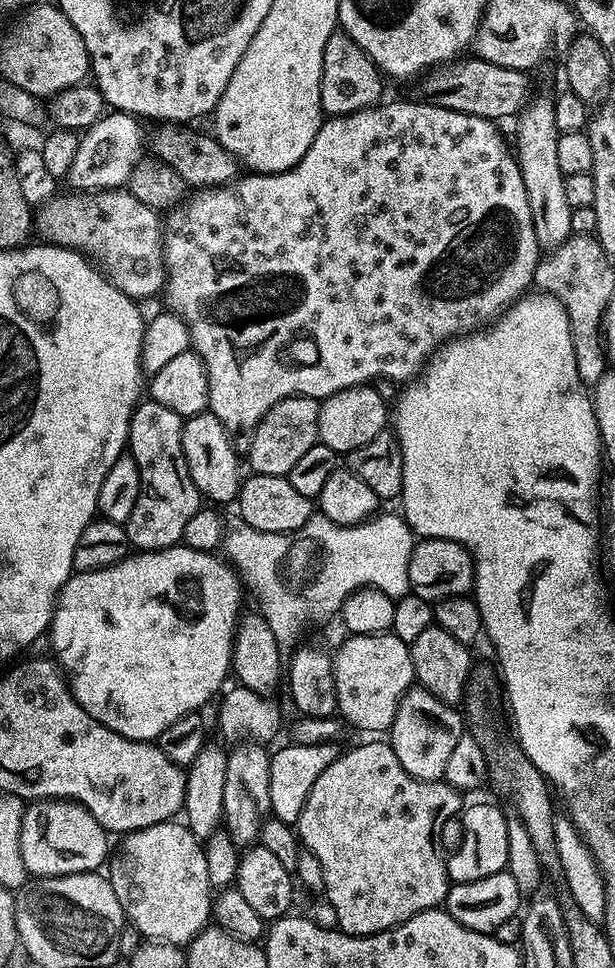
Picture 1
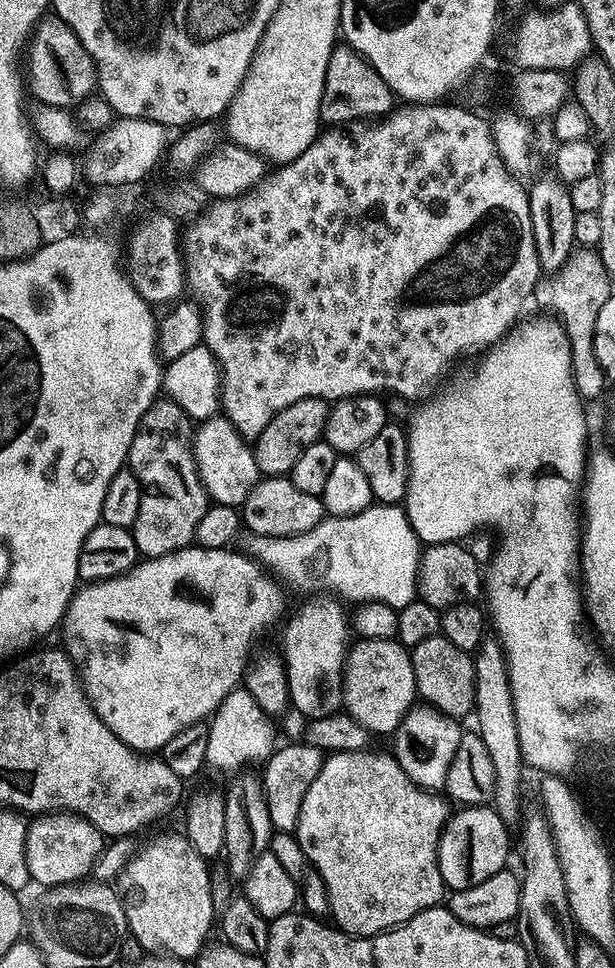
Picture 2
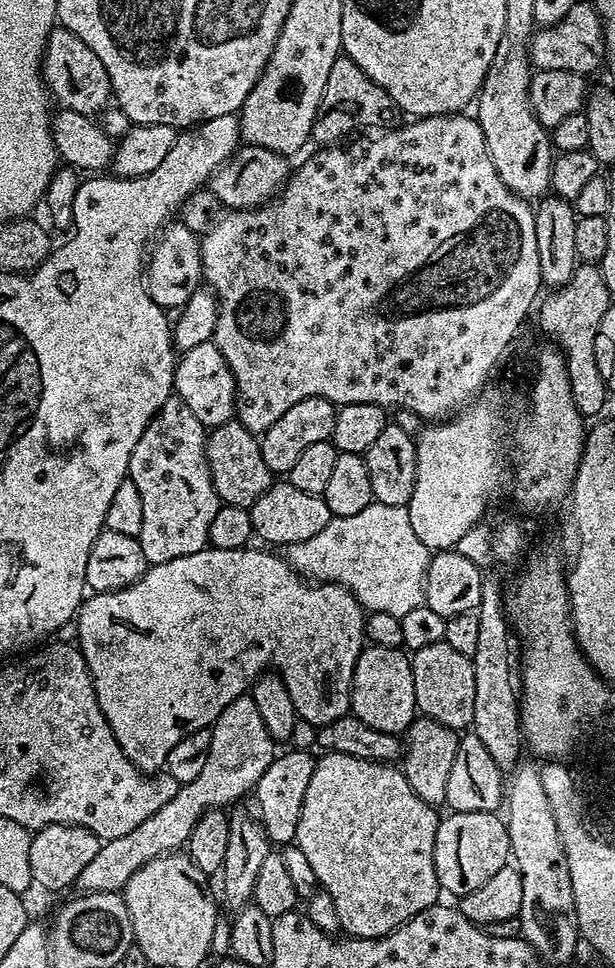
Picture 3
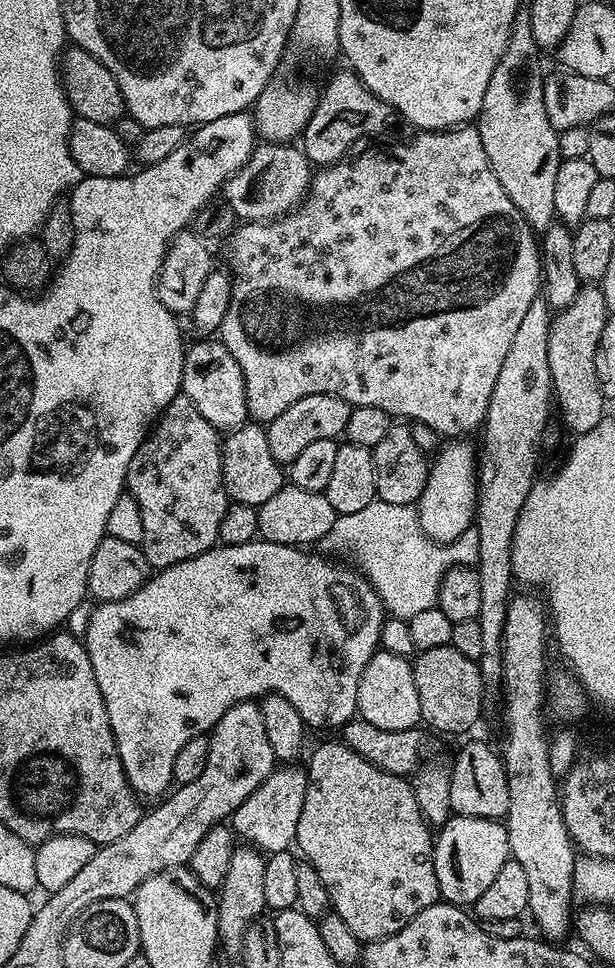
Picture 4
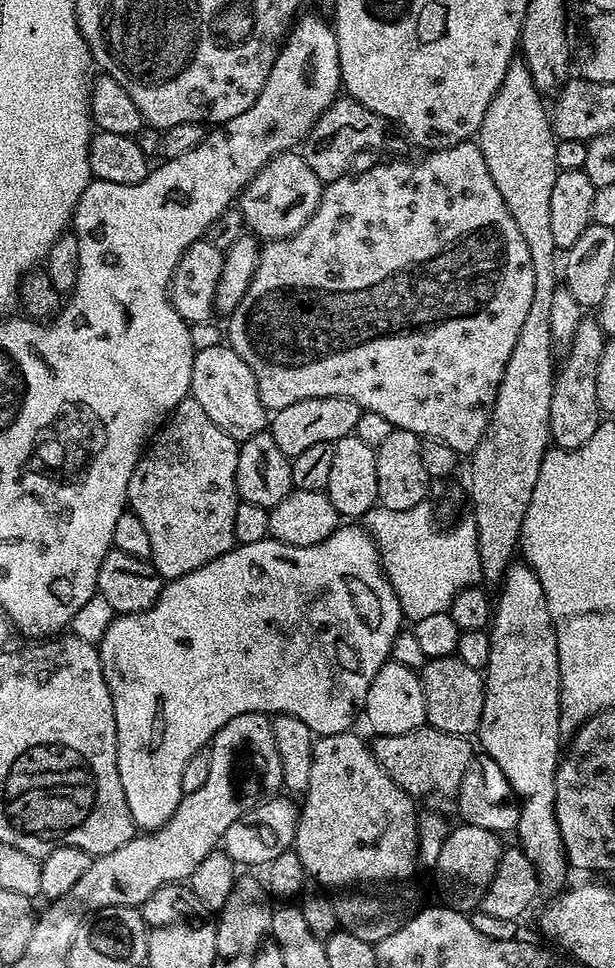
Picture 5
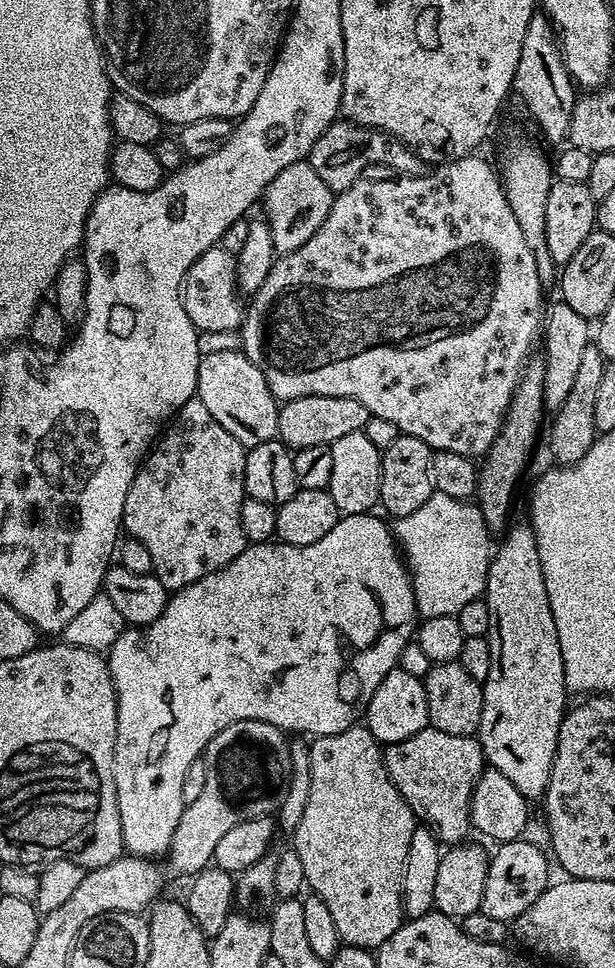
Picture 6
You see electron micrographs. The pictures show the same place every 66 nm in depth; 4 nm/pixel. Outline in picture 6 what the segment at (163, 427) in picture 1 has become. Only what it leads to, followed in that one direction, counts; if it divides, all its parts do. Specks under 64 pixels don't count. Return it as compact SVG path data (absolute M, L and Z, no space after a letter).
M198 398L190 399L180 407L175 416L164 425L160 435L156 437L152 447L148 449L144 459L140 461L140 468L134 474L134 482L130 482L130 490L126 490L126 506L124 507L122 528L131 539L142 542L142 546L146 546L146 550L150 554L152 572L160 579L164 588L175 590L190 586L190 582L198 582L198 578L226 566L234 558L238 558L238 554L242 554L242 550L248 547L248 539L240 525L240 511L245 498L245 466L246 449L244 444L238 442L238 438L234 438L234 434L230 434L230 430L225 430L222 427L222 422L218 422L218 418L214 418L214 414L210 414L210 410L206 410L206 405Z

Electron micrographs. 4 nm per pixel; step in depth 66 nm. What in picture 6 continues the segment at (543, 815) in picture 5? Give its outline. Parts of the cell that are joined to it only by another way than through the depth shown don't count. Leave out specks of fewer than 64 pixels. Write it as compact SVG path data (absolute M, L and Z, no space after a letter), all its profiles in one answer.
M527 523L515 524L503 533L504 541L500 545L497 543L491 553L488 581L482 595L490 610L490 630L487 634L490 674L486 674L482 681L484 697L478 739L485 761L506 774L506 778L510 778L510 782L518 786L526 799L536 802L543 797L544 788L550 782L554 750L558 746L558 730L560 723L564 721L570 693L562 666L562 646L558 642L558 630L554 626L554 614L550 610L550 598L546 594L538 542Z

